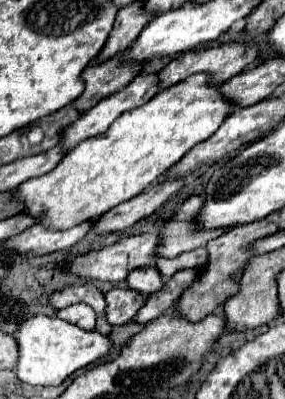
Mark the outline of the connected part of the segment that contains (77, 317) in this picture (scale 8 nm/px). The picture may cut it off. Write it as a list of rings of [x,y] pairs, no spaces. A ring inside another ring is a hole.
[[[77,303],[77,305],[71,305],[71,307],[65,307],[61,311],[57,311],[57,317],[85,329],[85,331],[93,331],[95,329],[95,311],[85,305],[85,303]]]

